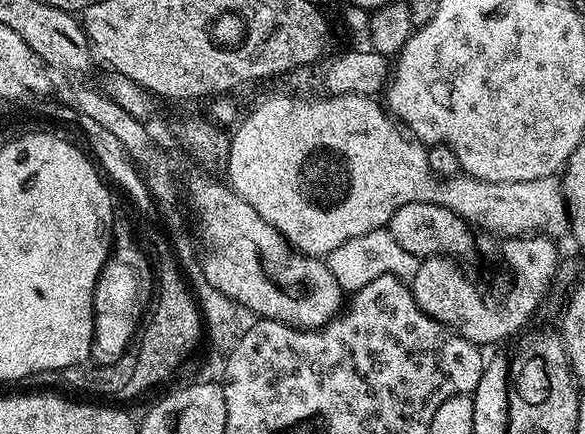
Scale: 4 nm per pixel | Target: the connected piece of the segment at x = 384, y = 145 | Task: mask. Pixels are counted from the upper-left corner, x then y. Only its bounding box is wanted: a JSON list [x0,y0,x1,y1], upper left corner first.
[225,93,569,257]

